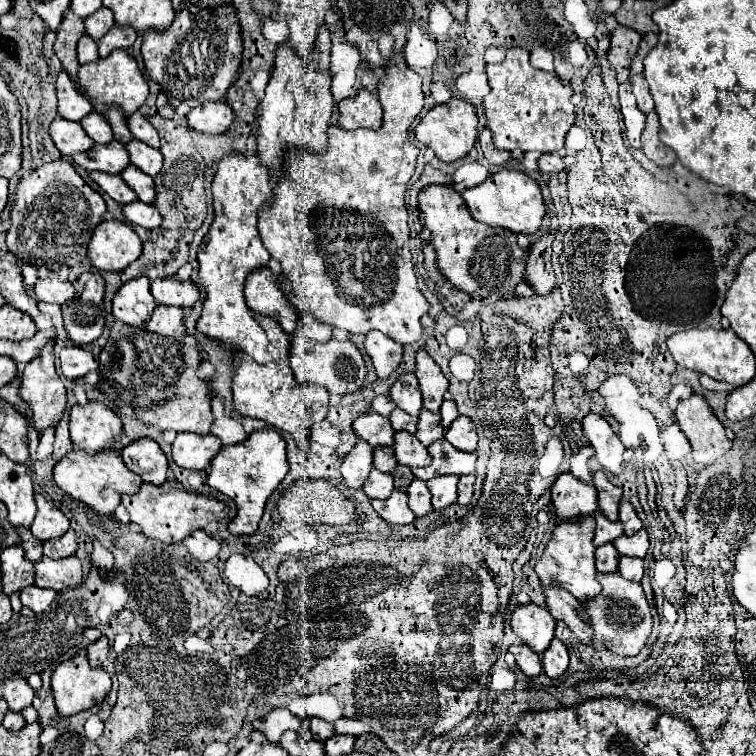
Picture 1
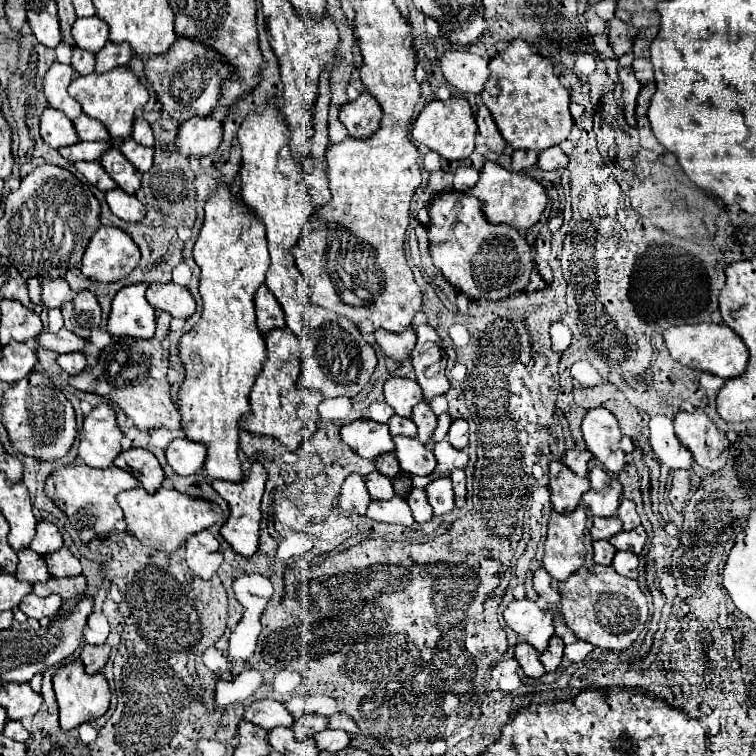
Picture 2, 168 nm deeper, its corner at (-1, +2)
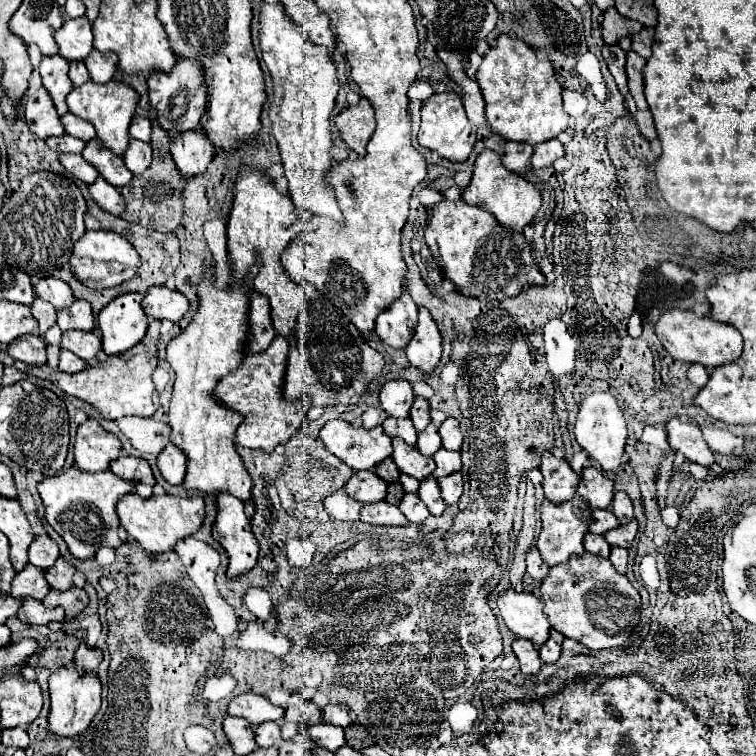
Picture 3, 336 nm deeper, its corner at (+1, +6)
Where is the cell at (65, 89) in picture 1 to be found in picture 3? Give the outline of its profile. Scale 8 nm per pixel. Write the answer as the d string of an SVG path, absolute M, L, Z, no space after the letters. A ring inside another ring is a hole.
M60 55L44 57L38 67L38 73L42 75L42 83L44 83L46 91L50 93L58 115L66 115L70 111L66 105L66 95L74 87L68 77L68 61L62 59Z

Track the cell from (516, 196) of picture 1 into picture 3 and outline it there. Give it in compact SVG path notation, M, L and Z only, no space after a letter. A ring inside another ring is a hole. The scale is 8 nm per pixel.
M482 151L476 161L474 161L474 175L470 185L462 191L462 199L470 205L482 207L484 211L490 211L498 223L502 223L504 227L510 227L514 231L522 231L538 213L540 205L542 205L542 193L538 191L538 187L526 179L522 179L520 175L508 171L502 161L500 155L496 151Z

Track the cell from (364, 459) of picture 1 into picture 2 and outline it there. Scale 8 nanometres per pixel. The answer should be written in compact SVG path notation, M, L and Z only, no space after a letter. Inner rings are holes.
M350 475L342 489L340 489L340 495L338 495L338 501L336 501L336 507L342 509L342 511L348 511L348 513L358 513L358 515L366 515L366 509L368 509L368 503L370 503L370 495L368 495L368 489L364 485L364 479L362 475Z

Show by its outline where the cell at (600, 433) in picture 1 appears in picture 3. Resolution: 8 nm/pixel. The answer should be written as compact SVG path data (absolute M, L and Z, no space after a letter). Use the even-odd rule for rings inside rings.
M592 393L584 399L578 419L574 425L574 435L578 445L590 453L592 459L600 463L604 471L616 471L620 467L620 457L624 453L624 441L626 441L626 421L624 411L620 409L618 401L610 393Z

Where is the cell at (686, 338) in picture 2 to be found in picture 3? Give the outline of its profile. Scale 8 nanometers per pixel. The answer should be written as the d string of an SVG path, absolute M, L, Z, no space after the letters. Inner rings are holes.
M672 309L664 313L656 323L656 335L664 349L678 361L700 363L704 367L718 367L736 361L742 353L742 335L732 325L724 325L712 317L698 317L694 311Z

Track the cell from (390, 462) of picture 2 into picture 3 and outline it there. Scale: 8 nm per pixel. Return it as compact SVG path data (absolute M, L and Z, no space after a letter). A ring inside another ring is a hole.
M388 457L388 459L384 459L382 463L378 463L378 465L376 465L376 475L378 475L380 479L384 479L386 483L392 483L392 481L398 481L400 471L398 471L396 463Z

